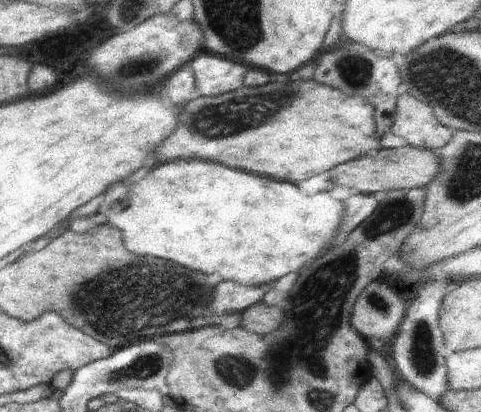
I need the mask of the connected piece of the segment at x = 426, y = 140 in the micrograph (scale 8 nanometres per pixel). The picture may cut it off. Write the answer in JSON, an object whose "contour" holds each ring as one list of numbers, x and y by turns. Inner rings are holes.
{"contour":[[401,94,397,101,391,133,405,139,407,146,415,149,441,149,453,139,454,130,435,119,431,105,421,103,413,95]]}

